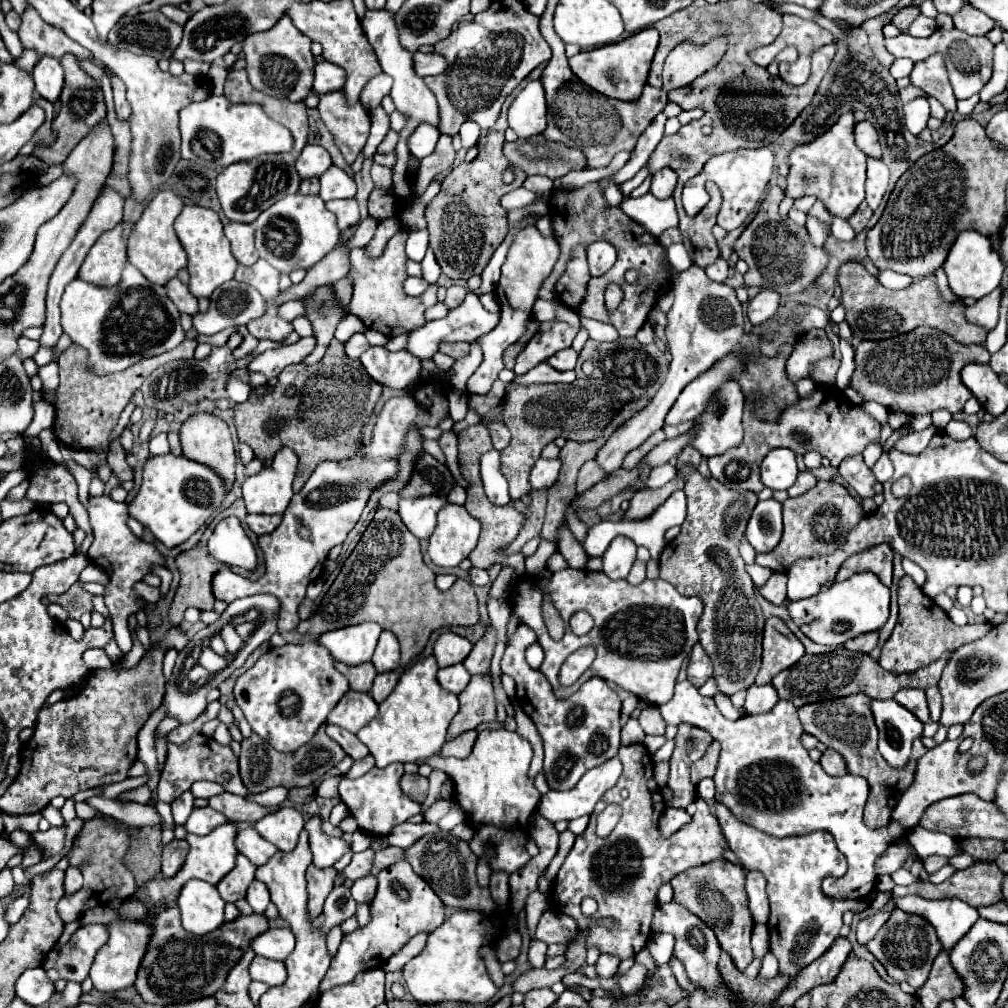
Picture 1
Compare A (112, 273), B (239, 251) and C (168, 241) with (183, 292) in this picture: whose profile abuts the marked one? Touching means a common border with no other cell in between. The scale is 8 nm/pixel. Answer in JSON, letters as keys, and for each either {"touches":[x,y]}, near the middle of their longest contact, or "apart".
{"A":"apart","B":"apart","C":{"touches":[170,280]}}

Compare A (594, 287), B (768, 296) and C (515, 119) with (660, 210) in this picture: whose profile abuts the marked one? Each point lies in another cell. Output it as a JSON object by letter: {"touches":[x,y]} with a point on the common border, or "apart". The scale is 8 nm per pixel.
{"A":{"touches":[636,222]},"B":"apart","C":"apart"}

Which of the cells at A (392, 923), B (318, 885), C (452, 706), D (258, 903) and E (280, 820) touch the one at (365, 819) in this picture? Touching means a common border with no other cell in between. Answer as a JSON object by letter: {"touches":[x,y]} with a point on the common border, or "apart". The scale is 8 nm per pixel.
{"A":"apart","B":"apart","C":{"touches":[388,764]},"D":"apart","E":"apart"}

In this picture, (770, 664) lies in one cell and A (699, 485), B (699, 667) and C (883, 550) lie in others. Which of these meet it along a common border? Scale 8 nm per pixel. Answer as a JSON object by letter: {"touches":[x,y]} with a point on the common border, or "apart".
{"A":{"touches":[761,652]},"B":"apart","C":"apart"}

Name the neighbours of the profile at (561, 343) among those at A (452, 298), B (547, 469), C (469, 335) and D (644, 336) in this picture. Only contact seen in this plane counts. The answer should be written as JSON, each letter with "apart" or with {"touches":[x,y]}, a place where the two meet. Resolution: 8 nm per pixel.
{"A":"apart","B":"apart","C":"apart","D":"apart"}

